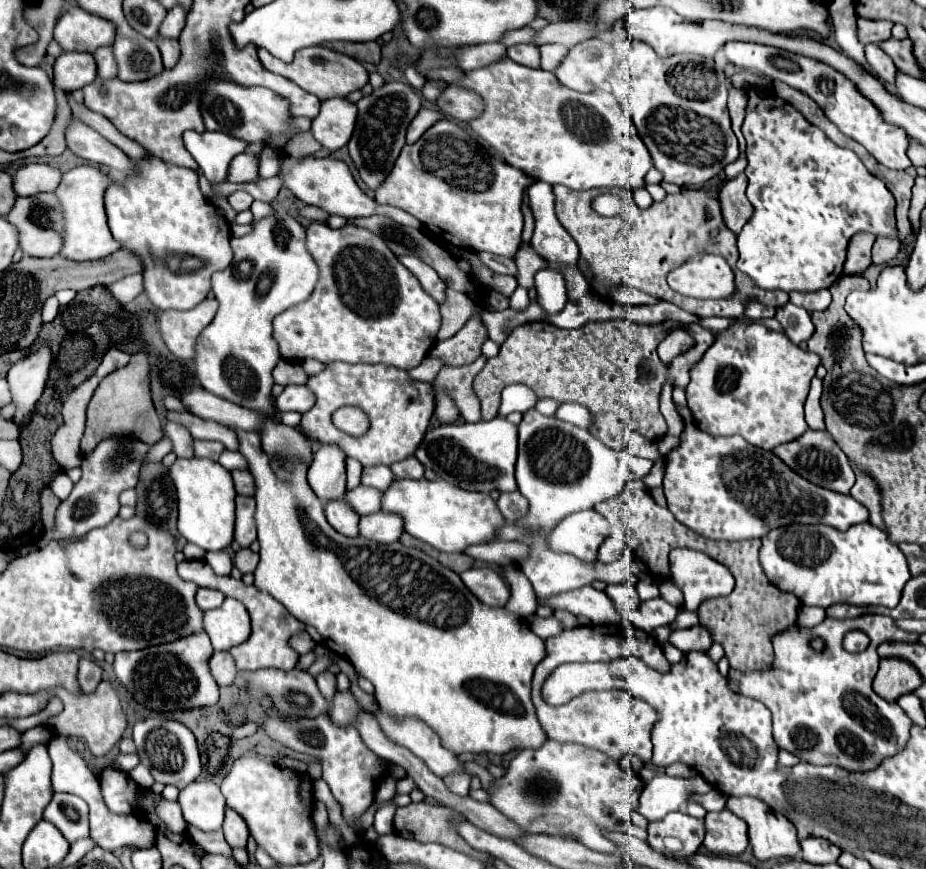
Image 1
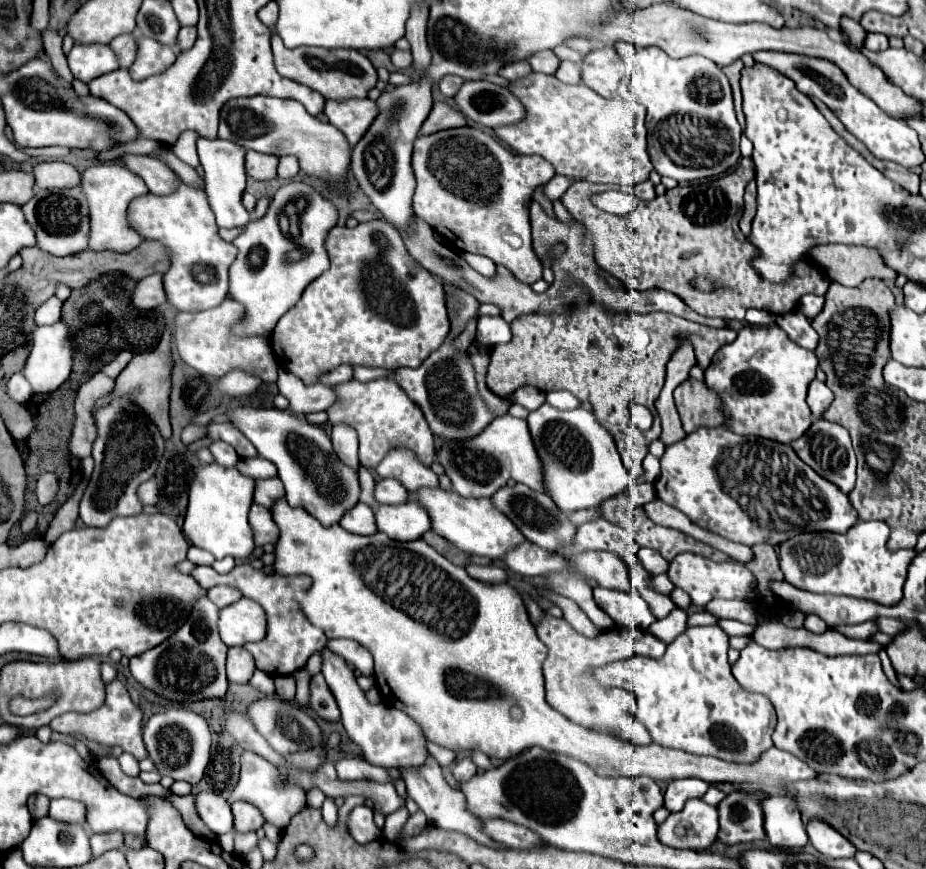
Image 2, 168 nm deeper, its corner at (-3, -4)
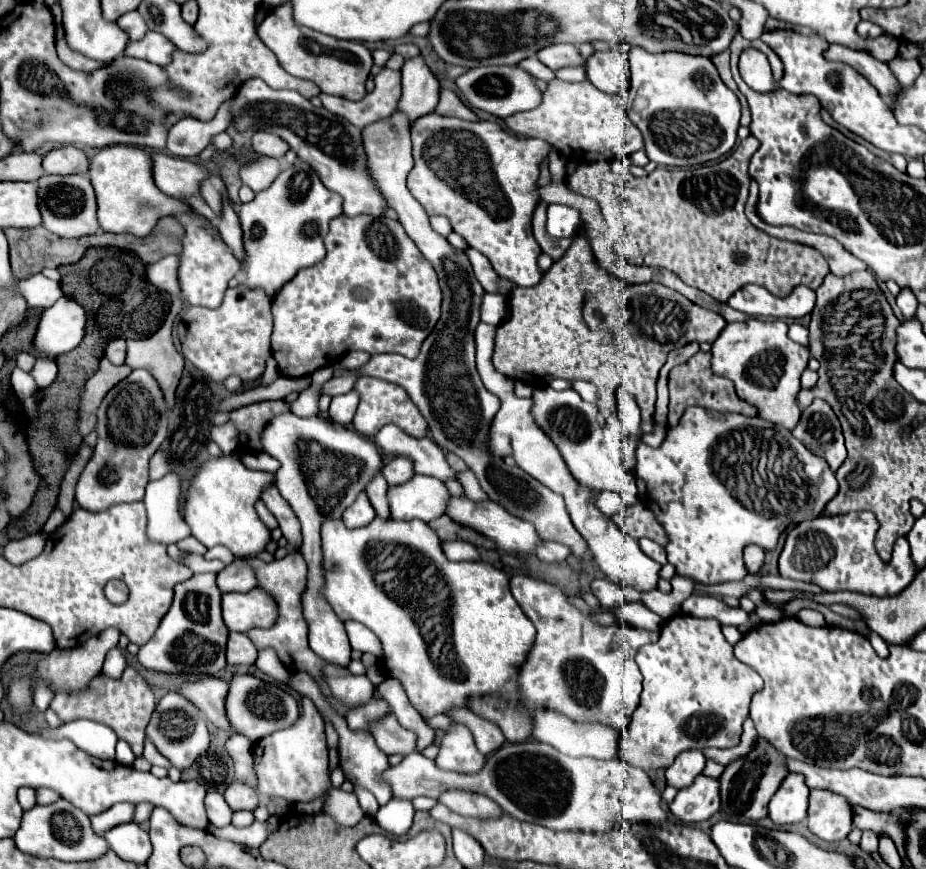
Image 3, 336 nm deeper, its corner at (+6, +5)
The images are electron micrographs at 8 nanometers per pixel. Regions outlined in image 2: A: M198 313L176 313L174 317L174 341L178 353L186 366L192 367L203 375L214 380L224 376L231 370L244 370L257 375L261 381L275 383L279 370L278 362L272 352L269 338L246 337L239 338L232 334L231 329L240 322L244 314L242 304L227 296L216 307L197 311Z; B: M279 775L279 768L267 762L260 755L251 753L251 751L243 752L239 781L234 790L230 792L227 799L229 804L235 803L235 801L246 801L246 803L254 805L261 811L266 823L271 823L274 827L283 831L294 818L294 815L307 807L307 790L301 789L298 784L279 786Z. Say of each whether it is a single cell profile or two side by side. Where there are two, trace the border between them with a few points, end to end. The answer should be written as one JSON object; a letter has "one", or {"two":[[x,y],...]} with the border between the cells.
{"A":"one","B":"one"}

